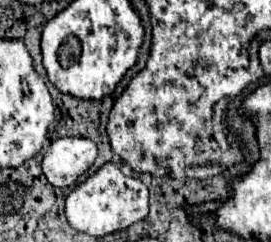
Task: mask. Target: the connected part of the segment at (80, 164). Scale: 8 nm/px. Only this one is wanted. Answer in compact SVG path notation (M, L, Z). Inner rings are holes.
M56 139L42 159L42 173L54 187L72 187L96 159L96 145L90 139Z

